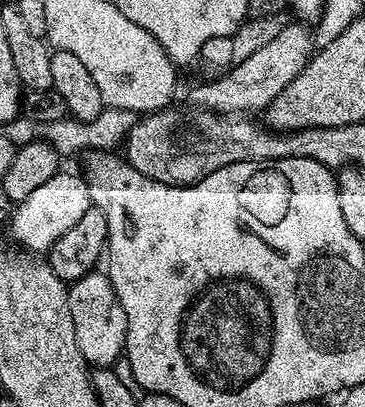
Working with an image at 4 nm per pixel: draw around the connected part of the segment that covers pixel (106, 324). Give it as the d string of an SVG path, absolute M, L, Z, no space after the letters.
M93 271L71 284L68 289L69 308L72 311L73 329L80 353L91 366L113 366L125 348L127 318L123 306L112 289L107 272Z

